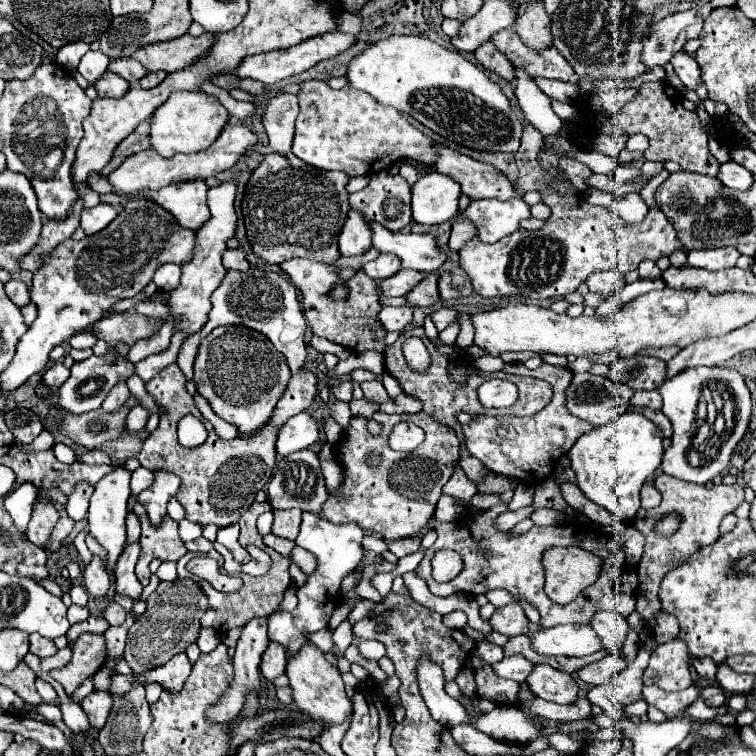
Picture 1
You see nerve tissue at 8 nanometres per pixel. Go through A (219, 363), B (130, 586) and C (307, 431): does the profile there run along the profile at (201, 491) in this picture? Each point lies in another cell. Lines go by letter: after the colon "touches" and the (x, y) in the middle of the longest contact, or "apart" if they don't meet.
A: touches (272, 412)
B: apart
C: touches (283, 425)

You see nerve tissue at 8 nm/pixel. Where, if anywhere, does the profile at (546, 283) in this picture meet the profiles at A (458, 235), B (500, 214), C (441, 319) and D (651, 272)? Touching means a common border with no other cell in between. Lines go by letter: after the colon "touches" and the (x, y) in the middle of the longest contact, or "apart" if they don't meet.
A: touches (465, 243)
B: touches (496, 240)
C: apart
D: touches (644, 260)

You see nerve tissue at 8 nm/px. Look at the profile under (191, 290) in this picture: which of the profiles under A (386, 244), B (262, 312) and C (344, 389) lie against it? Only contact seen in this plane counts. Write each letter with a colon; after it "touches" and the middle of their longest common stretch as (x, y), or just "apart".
A: apart
B: touches (210, 304)
C: apart

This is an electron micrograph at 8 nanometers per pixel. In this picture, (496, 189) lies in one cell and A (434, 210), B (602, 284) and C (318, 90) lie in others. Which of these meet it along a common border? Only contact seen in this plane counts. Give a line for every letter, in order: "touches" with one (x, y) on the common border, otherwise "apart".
A: touches (452, 177)
B: apart
C: touches (437, 154)

